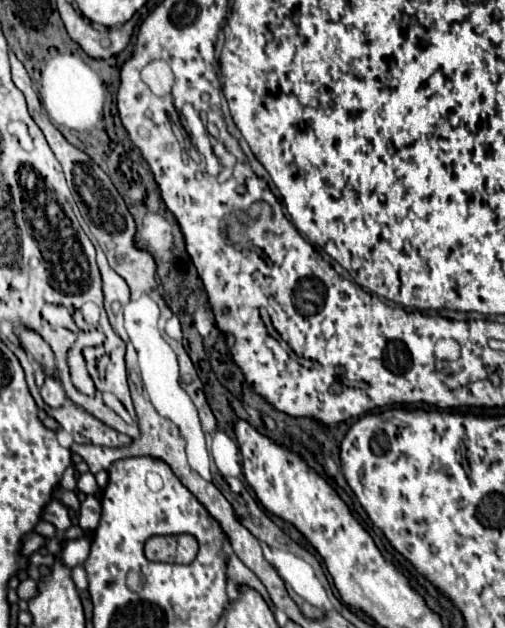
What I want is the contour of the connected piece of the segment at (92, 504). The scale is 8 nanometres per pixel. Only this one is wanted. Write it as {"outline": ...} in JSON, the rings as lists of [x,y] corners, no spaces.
{"outline":[[[87,496],[81,502],[81,514],[79,514],[79,526],[83,530],[95,530],[99,526],[101,518],[101,502],[95,496]]]}

